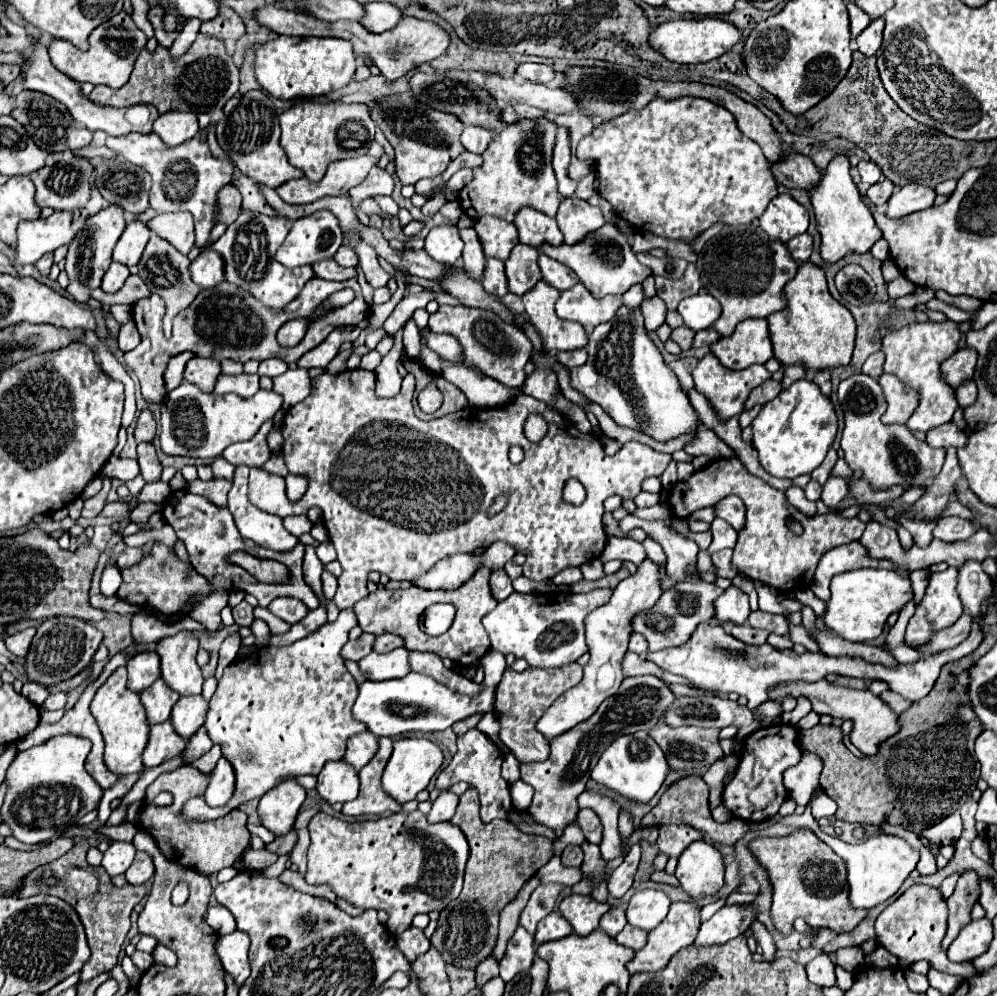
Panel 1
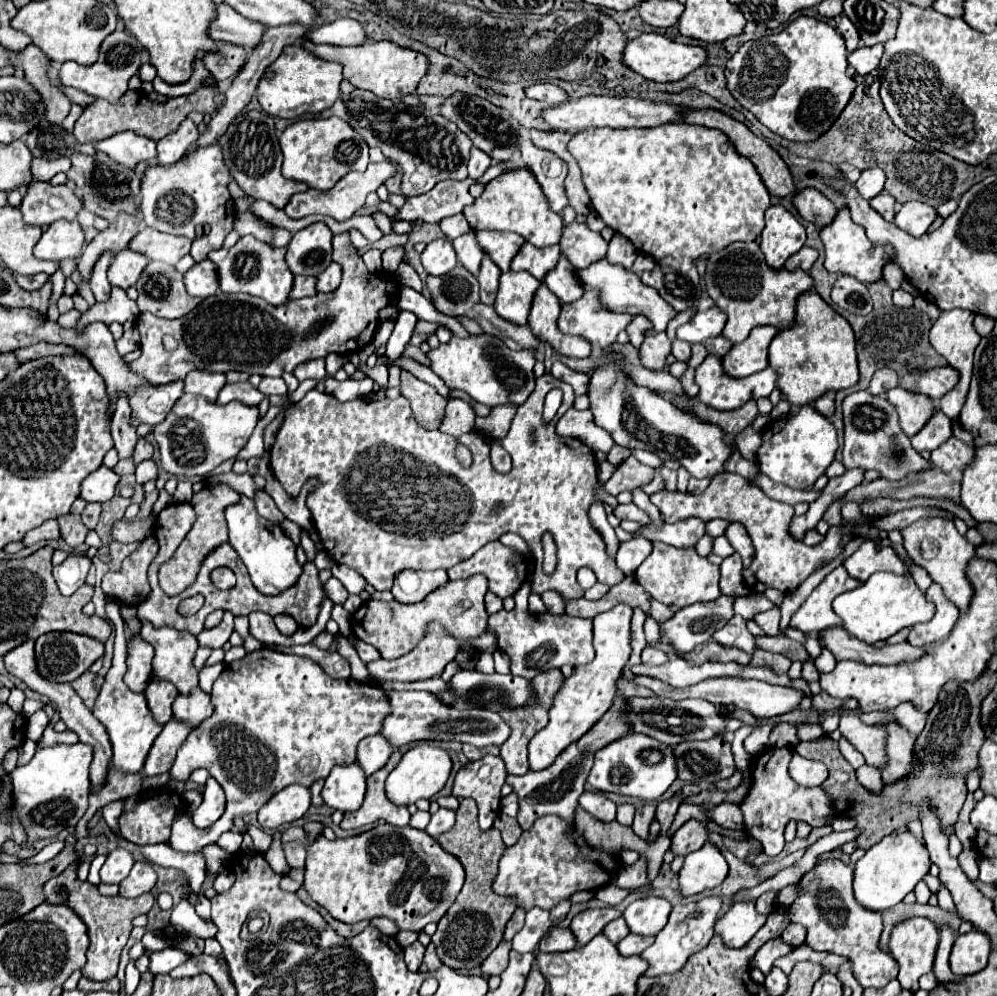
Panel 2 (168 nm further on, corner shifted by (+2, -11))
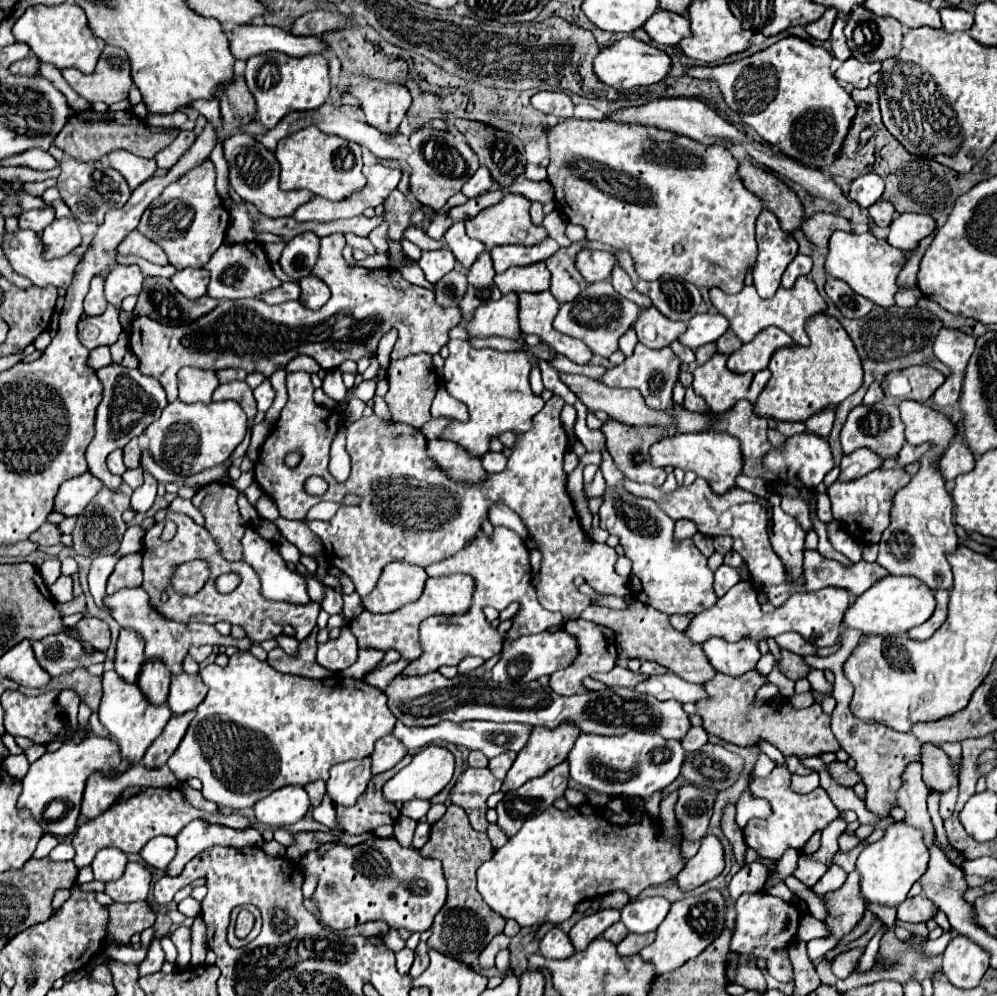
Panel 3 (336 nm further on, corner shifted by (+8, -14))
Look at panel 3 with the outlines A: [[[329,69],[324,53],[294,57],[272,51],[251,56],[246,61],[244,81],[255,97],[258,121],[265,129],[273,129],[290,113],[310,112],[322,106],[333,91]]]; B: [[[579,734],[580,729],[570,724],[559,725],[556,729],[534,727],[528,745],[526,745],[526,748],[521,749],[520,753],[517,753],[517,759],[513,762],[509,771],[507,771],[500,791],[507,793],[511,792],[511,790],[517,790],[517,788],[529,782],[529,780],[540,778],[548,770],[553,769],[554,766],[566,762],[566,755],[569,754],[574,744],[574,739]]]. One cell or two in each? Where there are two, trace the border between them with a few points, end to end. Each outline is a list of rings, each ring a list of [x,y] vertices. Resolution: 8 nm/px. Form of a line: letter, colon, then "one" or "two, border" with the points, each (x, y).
A: one
B: one

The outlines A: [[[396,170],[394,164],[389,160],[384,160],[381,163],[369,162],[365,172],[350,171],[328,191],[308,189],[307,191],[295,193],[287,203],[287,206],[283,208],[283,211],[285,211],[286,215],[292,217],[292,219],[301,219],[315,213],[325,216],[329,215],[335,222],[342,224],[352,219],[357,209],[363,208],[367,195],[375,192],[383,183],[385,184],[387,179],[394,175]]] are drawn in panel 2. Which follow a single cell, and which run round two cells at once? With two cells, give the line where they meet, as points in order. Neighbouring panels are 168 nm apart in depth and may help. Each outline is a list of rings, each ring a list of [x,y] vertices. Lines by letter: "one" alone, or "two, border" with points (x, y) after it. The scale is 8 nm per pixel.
A: one

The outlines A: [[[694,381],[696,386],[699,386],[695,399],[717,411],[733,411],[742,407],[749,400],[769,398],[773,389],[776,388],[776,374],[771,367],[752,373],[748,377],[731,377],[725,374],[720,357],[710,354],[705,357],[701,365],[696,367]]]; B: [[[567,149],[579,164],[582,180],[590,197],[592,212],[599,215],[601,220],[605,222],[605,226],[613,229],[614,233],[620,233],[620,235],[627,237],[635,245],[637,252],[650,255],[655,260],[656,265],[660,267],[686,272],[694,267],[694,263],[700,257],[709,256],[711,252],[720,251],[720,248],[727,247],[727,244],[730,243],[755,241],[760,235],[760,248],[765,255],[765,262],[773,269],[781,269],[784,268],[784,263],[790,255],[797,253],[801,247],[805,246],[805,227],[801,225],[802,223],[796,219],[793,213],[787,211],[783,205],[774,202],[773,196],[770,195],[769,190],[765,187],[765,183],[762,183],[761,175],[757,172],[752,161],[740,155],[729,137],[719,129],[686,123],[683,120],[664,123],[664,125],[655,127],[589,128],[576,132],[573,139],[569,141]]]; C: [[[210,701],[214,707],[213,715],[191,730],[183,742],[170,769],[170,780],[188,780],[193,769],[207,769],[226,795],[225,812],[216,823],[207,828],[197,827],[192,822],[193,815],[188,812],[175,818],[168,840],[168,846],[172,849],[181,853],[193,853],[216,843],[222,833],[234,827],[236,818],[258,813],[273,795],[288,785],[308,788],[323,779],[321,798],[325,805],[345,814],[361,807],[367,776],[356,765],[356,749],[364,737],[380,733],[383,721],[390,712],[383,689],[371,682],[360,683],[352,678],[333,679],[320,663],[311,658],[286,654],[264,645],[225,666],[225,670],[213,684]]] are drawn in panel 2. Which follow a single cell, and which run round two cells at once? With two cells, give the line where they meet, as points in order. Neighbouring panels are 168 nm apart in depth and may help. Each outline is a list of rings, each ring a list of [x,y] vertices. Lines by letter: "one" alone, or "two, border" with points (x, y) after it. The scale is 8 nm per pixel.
A: one
B: two, border (774, 202), (763, 213), (764, 226), (760, 233), (761, 235)
C: two, border (355, 762), (336, 765), (323, 779)

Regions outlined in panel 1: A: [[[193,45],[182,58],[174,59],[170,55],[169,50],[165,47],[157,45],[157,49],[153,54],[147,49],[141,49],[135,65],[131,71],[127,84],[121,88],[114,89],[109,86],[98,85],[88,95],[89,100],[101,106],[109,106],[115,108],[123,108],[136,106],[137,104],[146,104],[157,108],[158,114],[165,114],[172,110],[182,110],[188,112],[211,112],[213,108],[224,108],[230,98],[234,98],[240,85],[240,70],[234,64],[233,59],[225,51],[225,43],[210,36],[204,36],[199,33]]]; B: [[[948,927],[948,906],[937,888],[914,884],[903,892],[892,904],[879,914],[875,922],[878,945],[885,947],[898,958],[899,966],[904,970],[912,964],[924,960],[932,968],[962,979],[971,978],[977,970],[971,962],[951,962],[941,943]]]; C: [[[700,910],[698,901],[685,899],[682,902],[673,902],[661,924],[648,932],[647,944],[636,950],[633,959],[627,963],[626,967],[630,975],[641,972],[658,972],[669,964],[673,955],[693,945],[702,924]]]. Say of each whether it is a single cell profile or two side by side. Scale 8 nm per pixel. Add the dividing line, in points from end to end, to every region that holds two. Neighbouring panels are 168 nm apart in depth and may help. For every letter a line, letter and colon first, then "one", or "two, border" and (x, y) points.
A: one
B: one
C: one

